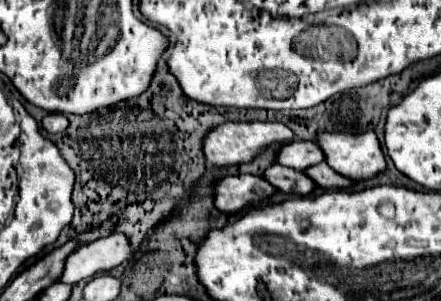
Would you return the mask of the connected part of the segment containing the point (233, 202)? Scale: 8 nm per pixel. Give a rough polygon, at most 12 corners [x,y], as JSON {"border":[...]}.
{"border":[[255,175],[215,183],[215,207],[239,213],[277,191]]}

